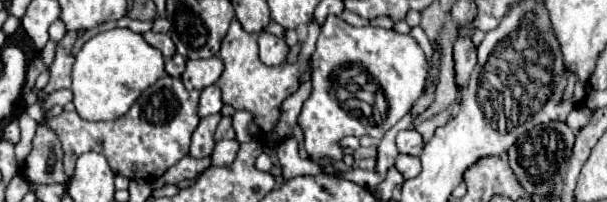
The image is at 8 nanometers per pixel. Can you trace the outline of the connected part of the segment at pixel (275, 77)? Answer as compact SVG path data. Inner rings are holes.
M237 19L231 21L231 27L221 43L221 51L219 57L225 63L225 71L221 75L221 79L217 81L217 85L223 91L223 103L235 107L237 111L249 111L255 119L255 123L261 127L265 137L273 137L279 139L275 135L275 125L281 117L281 103L299 87L299 79L305 73L305 69L309 67L311 55L315 51L315 41L319 35L319 25L317 23L309 23L309 37L305 39L305 43L301 45L301 53L297 57L295 63L285 63L285 65L277 65L277 67L269 67L263 65L257 53L257 37L255 33L247 33L243 31L243 27L239 25Z

